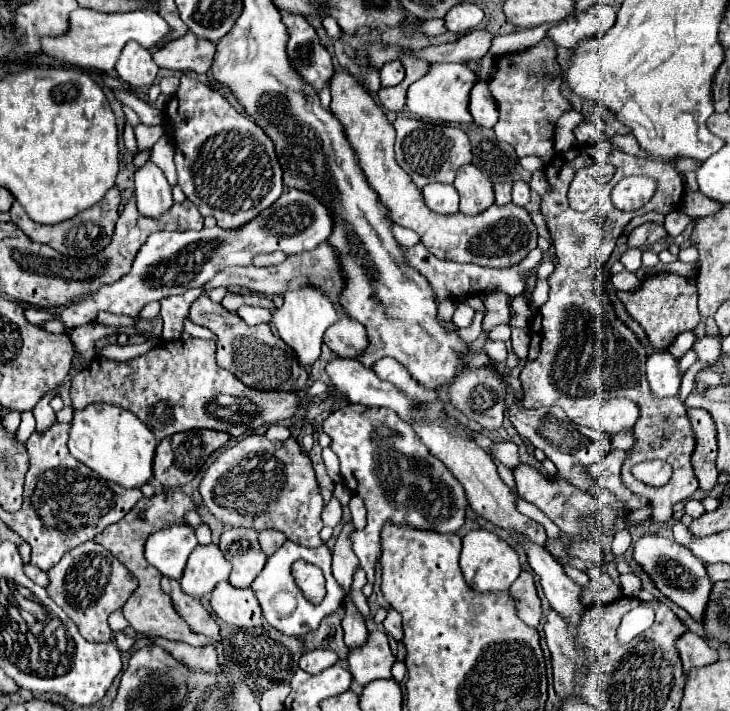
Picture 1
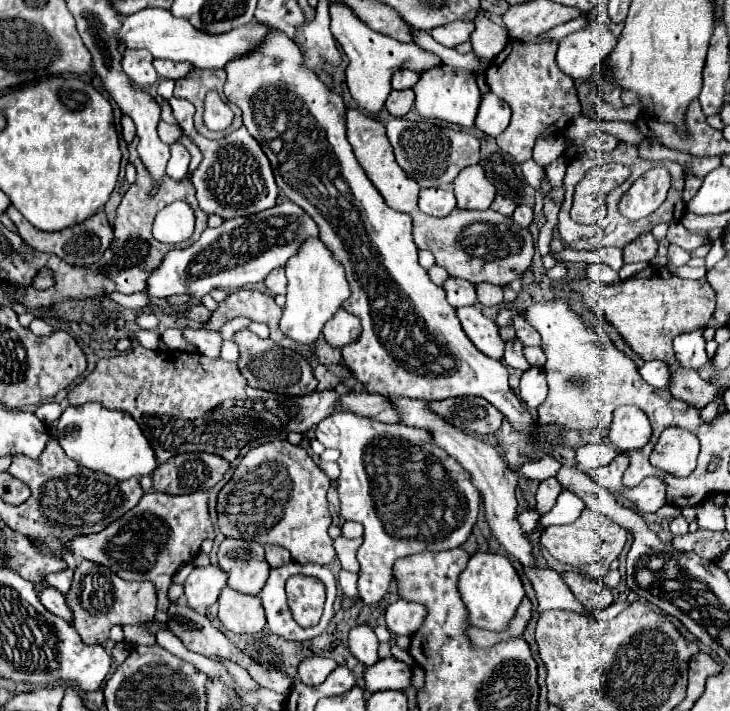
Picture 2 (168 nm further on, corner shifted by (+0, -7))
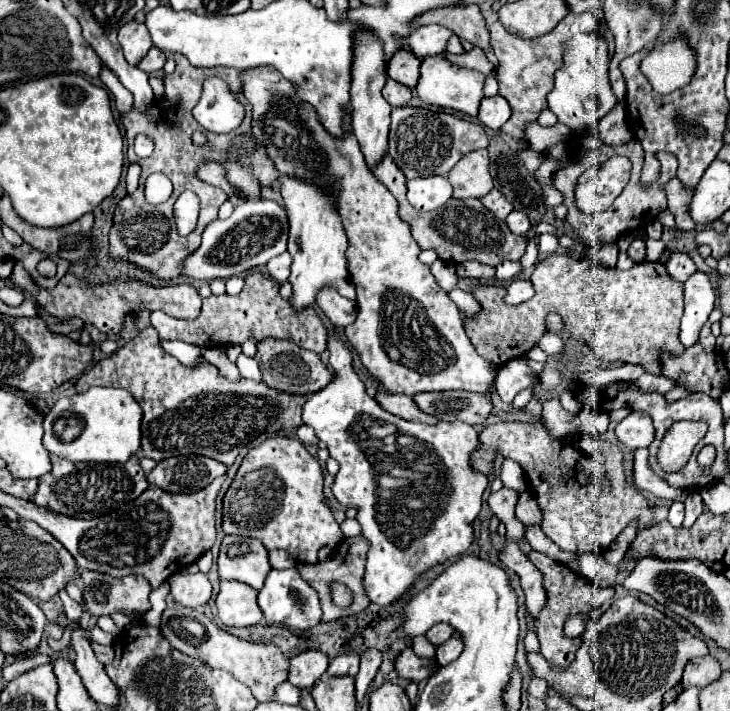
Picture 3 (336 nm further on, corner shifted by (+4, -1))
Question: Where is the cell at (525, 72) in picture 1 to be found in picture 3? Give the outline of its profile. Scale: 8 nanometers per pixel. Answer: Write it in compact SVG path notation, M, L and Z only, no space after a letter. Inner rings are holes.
M569 14L569 16L565 16L563 22L559 22L555 26L553 32L539 36L539 38L533 38L533 40L523 40L515 34L507 32L499 20L489 28L493 52L499 60L499 66L497 66L499 94L509 100L511 110L513 110L511 118L507 120L507 124L501 130L507 132L509 136L513 136L521 144L525 144L523 142L525 124L531 120L537 120L541 110L547 108L547 94L549 94L549 90L553 90L555 70L563 64L563 44L567 46L567 40L571 38L569 26L573 24L573 20L575 20L575 16Z

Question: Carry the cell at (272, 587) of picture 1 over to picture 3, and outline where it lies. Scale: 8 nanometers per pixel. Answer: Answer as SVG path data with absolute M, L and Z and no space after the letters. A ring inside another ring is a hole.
M297 568L269 572L265 586L259 592L259 608L263 610L263 616L269 622L281 624L281 626L287 626L293 630L309 630L321 622L321 606L319 606L317 592L311 586L305 586L305 582L301 582ZM291 592L297 592L297 596L299 596L299 600L303 600L303 604L297 606L297 600L291 596Z

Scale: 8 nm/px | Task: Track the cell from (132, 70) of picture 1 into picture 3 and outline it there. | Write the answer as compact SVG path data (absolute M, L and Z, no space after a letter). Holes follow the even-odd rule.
M131 20L127 24L121 26L119 30L119 42L123 46L123 52L125 52L125 58L129 64L137 64L147 52L149 48L153 46L151 42L151 36L149 36L149 30L145 24L137 22L137 20Z

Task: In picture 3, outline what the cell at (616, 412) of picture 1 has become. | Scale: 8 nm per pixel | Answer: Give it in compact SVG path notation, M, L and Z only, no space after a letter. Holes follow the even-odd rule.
M631 412L617 424L615 434L629 448L647 448L655 438L653 420L645 412Z

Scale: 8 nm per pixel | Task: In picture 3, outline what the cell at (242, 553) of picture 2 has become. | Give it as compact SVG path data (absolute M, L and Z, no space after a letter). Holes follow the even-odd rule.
M225 536L217 564L221 580L239 580L257 590L263 588L263 582L271 572L267 550L255 538Z

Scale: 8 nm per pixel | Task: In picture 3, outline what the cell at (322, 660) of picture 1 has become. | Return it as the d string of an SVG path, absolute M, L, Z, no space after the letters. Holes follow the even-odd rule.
M305 650L289 660L289 682L301 690L311 688L327 670L329 658L319 650Z

